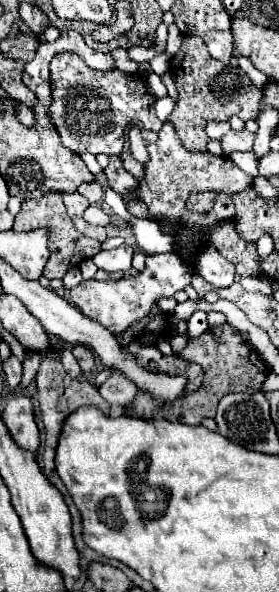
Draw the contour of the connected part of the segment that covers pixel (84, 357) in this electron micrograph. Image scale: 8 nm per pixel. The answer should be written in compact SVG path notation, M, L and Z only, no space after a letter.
M77 346L77 348L73 348L73 356L77 358L83 374L89 374L89 372L95 368L95 356L91 354L91 350Z

